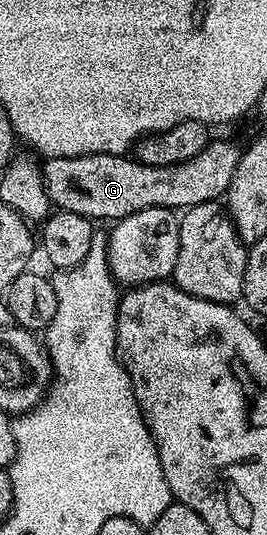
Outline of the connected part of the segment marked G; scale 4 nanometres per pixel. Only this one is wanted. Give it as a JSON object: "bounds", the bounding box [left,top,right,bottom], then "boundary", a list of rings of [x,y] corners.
{"bounds":[42,138,241,222],"boundary":[[[212,138],[194,158],[174,166],[141,164],[131,155],[115,152],[48,158],[42,164],[44,185],[49,201],[59,211],[82,214],[93,222],[115,222],[147,208],[187,210],[202,202],[219,201],[227,193],[234,170],[238,170],[241,151],[241,145],[232,140]]]}

